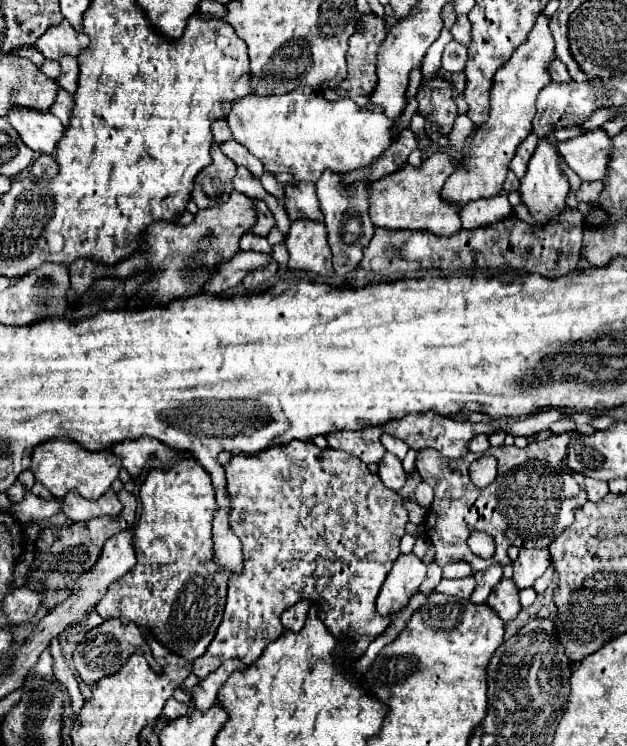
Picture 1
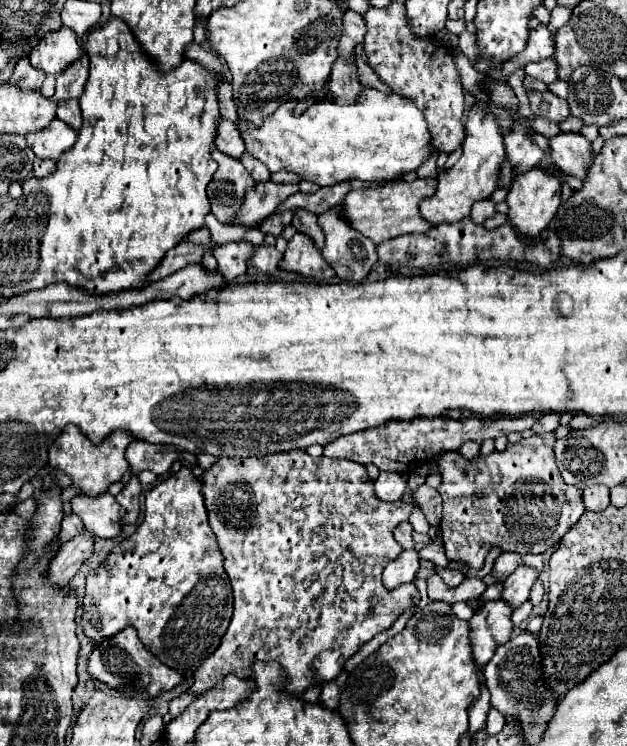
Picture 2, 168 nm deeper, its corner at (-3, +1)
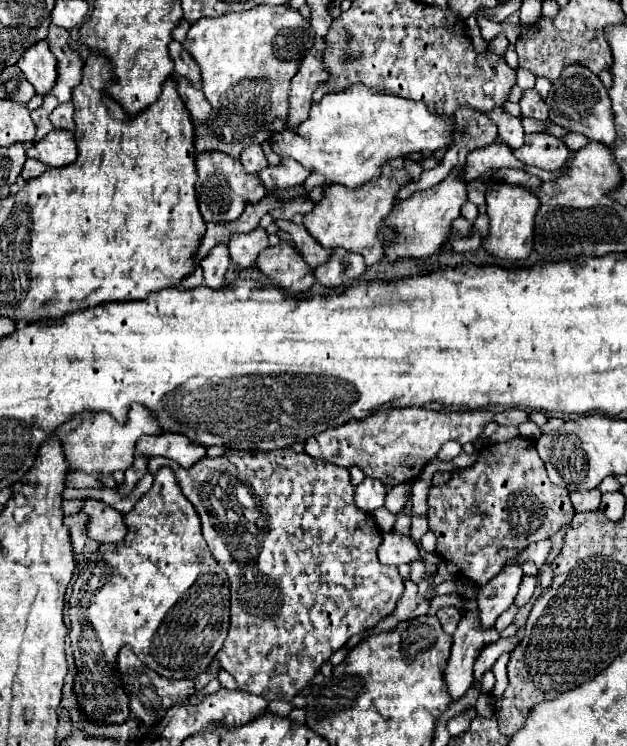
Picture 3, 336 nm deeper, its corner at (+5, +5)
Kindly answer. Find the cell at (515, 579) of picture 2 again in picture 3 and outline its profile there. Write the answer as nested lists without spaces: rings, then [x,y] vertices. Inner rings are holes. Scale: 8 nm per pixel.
[[[508,564],[496,578],[492,578],[486,586],[478,590],[476,594],[478,616],[480,616],[480,626],[486,626],[484,630],[492,628],[496,618],[514,604],[520,578],[522,578],[520,566]]]

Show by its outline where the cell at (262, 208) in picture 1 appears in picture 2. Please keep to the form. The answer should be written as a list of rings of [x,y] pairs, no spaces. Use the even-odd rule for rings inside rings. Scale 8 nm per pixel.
[[[286,210],[286,212],[276,212],[276,214],[270,214],[264,222],[260,222],[260,230],[264,234],[272,234],[272,236],[280,236],[282,228],[286,224],[290,224],[292,220],[292,212]]]

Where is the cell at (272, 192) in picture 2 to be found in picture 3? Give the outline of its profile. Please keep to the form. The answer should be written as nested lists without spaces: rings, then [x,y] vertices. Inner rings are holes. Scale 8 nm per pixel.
[[[292,158],[288,160],[282,160],[278,166],[268,166],[260,172],[260,178],[266,186],[268,192],[276,190],[276,188],[294,188],[294,186],[300,186],[306,178],[308,178],[310,170],[306,172],[298,162],[294,162]]]

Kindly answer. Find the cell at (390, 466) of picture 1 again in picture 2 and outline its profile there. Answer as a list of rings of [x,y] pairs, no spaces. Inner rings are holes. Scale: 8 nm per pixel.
[[[380,472],[380,476],[374,482],[374,492],[378,498],[394,502],[400,500],[408,486],[408,474],[388,474]]]

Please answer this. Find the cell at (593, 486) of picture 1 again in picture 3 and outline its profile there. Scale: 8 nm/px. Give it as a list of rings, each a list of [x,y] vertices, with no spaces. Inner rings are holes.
[[[580,490],[572,492],[572,506],[576,512],[590,512],[600,508],[600,490]]]

